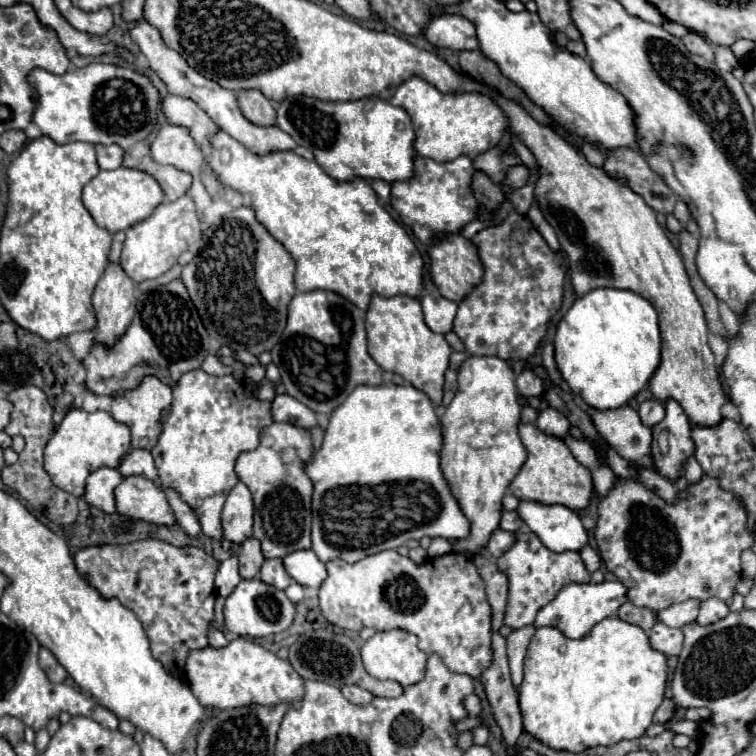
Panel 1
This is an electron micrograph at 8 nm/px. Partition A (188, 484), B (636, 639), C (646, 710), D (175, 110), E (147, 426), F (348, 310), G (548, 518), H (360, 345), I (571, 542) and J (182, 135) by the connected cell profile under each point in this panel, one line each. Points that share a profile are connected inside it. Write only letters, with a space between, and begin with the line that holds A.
A
B C
D
E
F H
G I
J

